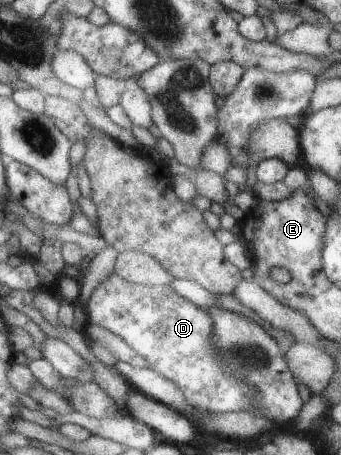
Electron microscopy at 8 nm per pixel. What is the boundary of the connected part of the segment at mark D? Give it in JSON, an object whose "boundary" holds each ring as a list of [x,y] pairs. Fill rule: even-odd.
{"boundary":[[[115,273],[97,287],[85,307],[89,323],[105,327],[123,339],[135,353],[149,362],[149,368],[174,381],[185,399],[197,410],[209,413],[241,412],[252,402],[254,390],[241,383],[241,380],[225,374],[224,368],[220,368],[218,361],[214,359],[210,343],[212,317],[207,311],[201,310],[199,306],[174,293],[169,285],[134,284]]]}

